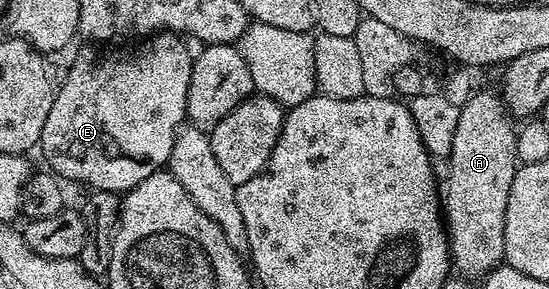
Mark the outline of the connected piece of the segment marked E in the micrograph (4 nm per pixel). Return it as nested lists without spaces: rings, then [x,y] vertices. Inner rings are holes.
[[[159,32],[149,40],[143,41],[138,50],[138,58],[129,58],[126,54],[114,50],[111,54],[105,54],[102,48],[86,48],[78,54],[78,59],[70,66],[70,71],[66,74],[66,79],[62,82],[62,87],[57,87],[52,112],[48,112],[48,120],[44,120],[44,132],[40,143],[40,151],[46,157],[46,162],[51,171],[57,174],[59,179],[70,182],[83,182],[94,190],[113,190],[115,192],[125,192],[133,190],[140,180],[148,180],[148,176],[159,173],[169,163],[172,144],[176,140],[179,130],[182,129],[187,121],[186,101],[188,100],[188,84],[192,80],[192,68],[194,67],[195,55],[190,54],[190,50],[185,46],[187,43],[181,37],[175,36],[169,32]]]

